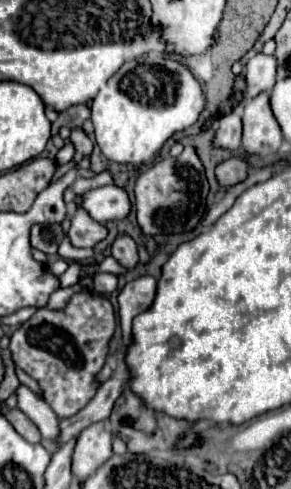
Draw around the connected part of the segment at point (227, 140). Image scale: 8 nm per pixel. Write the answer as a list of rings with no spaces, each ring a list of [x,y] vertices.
[[[236,109],[218,119],[218,131],[214,143],[226,149],[240,149],[240,141],[242,141],[242,115],[240,109]]]

